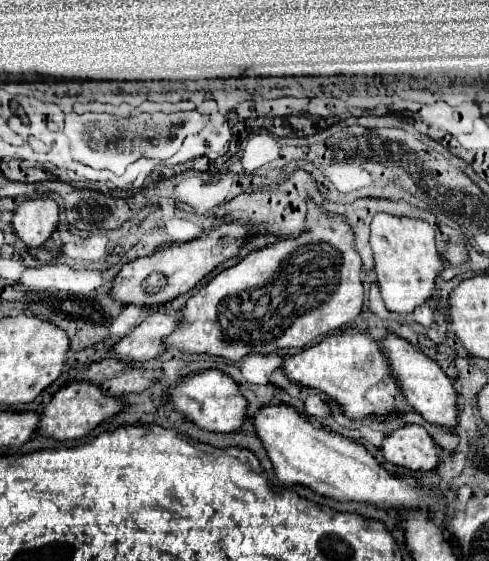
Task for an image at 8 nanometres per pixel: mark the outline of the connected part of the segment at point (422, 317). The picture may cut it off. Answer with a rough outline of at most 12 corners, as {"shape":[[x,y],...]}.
{"shape":[[427,303],[411,315],[417,323],[429,327],[435,321],[435,313]]}

